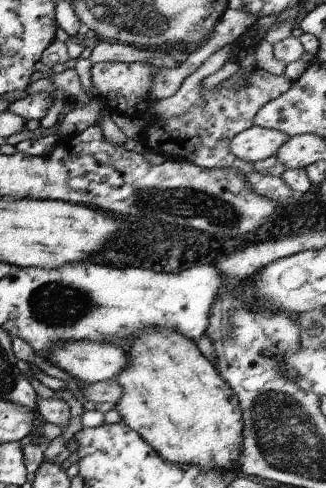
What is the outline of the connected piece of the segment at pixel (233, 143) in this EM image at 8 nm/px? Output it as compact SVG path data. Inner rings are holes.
M253 125L232 136L223 144L228 146L230 154L252 164L273 156L288 138L282 132Z

